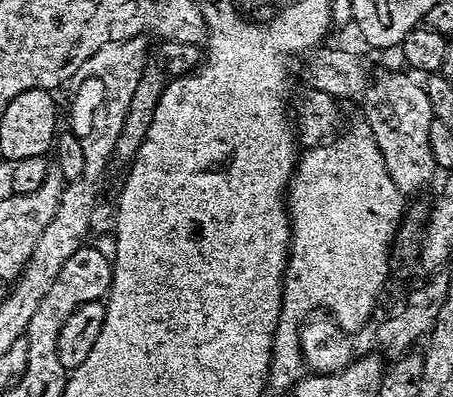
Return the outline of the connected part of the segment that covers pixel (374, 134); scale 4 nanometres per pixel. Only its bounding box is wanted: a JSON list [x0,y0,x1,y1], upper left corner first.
[361,72,437,194]

